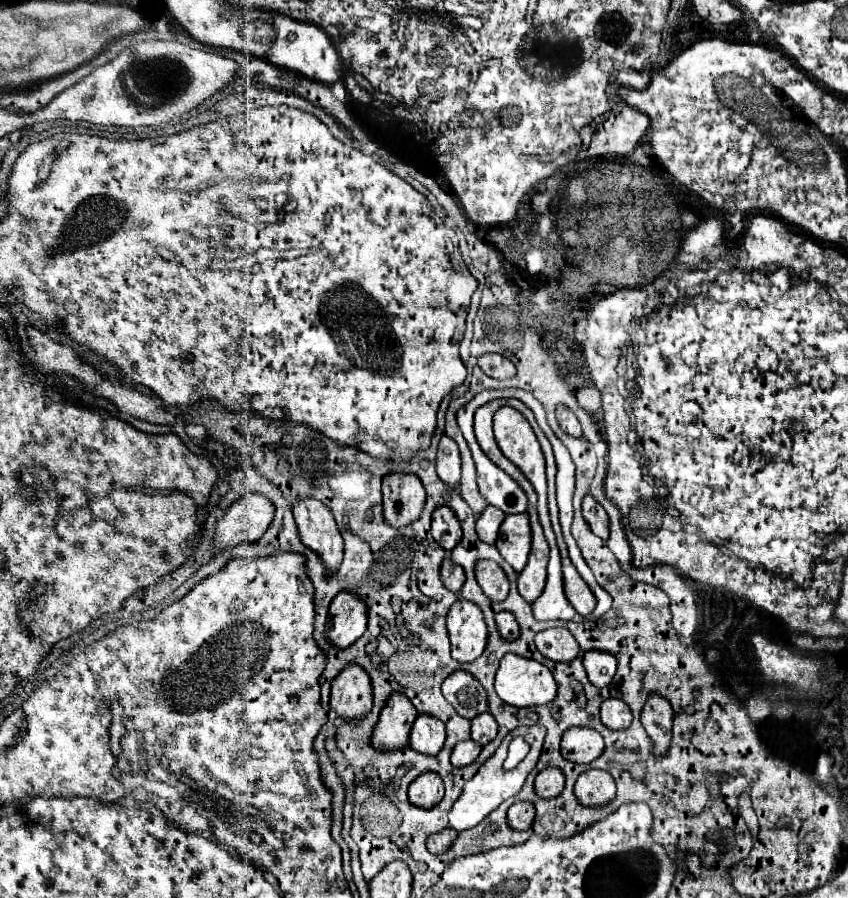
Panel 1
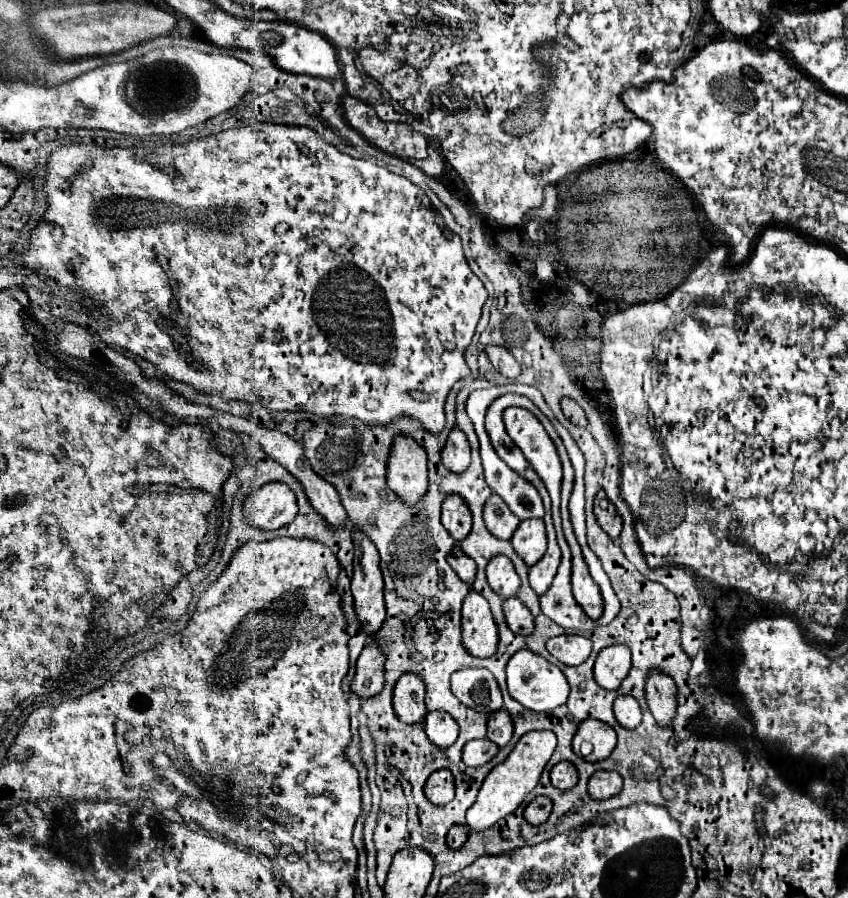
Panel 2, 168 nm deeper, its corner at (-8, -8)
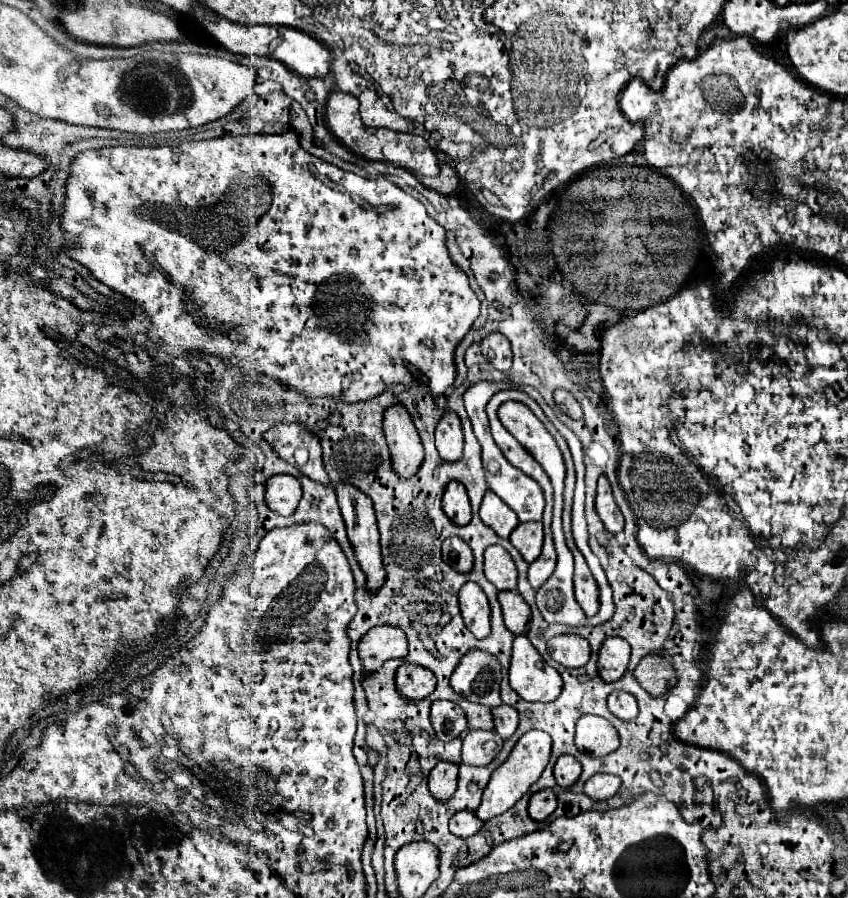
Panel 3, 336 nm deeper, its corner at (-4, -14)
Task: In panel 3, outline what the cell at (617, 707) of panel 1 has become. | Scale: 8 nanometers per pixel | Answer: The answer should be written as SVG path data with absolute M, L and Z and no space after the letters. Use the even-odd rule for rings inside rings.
M612 692L608 696L608 710L620 718L620 720L634 720L638 716L638 704L636 704L636 698L632 698L628 692Z

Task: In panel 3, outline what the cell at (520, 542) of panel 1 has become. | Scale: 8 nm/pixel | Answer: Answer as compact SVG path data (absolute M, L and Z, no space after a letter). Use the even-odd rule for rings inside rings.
M542 522L518 524L510 534L510 542L522 554L522 558L532 564L542 552Z

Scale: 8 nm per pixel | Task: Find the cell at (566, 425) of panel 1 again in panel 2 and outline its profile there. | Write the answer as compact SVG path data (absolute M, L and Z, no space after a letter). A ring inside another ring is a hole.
M562 398L562 412L564 412L564 416L566 416L572 424L576 424L576 426L586 426L586 424L588 424L584 410L582 410L582 408L578 406L578 402L574 402L572 398Z

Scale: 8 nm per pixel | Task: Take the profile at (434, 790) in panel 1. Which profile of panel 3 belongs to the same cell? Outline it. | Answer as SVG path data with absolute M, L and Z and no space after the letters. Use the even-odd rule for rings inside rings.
M440 762L428 776L428 790L438 802L448 802L456 790L458 764Z

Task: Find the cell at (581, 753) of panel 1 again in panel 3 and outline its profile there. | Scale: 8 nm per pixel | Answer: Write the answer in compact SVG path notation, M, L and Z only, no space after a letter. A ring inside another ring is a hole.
M582 716L576 722L576 748L592 758L604 758L620 744L616 728L598 716Z

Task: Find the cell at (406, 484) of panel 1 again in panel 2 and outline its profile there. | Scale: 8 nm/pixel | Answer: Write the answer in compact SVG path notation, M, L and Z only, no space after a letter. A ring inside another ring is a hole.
M400 434L392 442L388 454L388 486L408 504L422 500L428 488L428 470L426 470L426 450L412 438Z

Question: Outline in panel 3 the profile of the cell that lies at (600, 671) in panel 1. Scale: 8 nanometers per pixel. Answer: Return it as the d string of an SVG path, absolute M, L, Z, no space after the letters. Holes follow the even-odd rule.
M622 638L604 640L598 654L598 674L604 682L616 682L624 676L630 660L630 644Z

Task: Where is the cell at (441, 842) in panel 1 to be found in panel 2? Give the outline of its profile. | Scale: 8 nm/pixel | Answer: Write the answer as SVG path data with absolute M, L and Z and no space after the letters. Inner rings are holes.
M466 824L452 826L450 832L448 832L448 846L454 848L454 850L460 848L460 846L464 846L464 842L468 840L468 834L470 834L470 830L468 830Z

